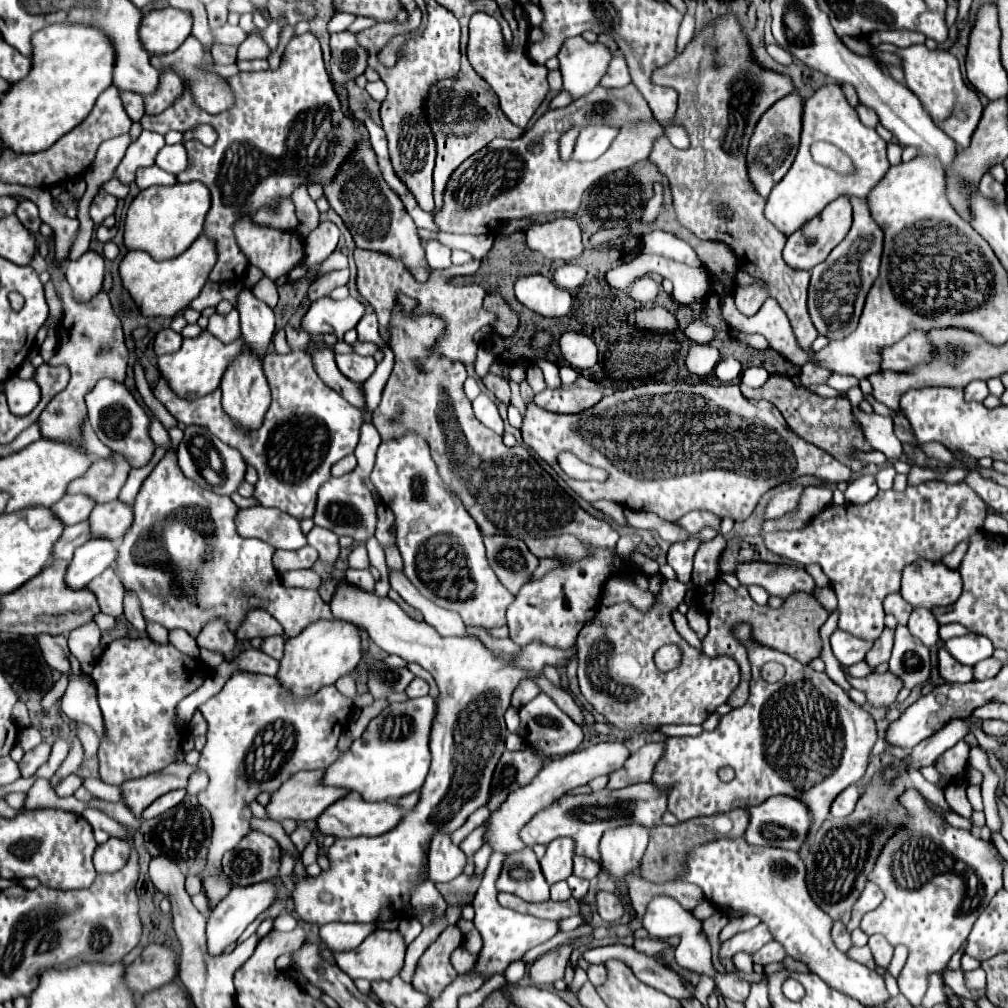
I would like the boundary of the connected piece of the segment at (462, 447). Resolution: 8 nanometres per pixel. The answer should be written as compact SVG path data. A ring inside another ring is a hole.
M399 295L397 305L391 309L393 315L387 331L389 345L395 353L395 367L383 389L381 403L373 411L373 425L377 427L381 437L399 437L401 433L405 433L405 429L415 429L417 433L421 433L421 437L425 437L431 447L431 455L439 467L443 481L453 487L453 493L461 497L465 509L477 521L483 533L513 535L521 539L571 533L577 535L579 541L593 541L593 545L615 547L615 543L619 541L619 533L607 521L601 521L587 511L581 511L581 505L577 505L577 501L567 495L547 471L541 469L541 465L527 453L525 447L505 447L501 435L493 433L477 421L471 409L471 401L463 391L463 381L467 377L465 365L461 361L451 361L435 351L439 337L445 335L445 321L431 313L415 315L415 309L417 301L407 295Z

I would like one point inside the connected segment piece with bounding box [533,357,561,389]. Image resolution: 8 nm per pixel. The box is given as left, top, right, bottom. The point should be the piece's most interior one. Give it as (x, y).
(549, 369)

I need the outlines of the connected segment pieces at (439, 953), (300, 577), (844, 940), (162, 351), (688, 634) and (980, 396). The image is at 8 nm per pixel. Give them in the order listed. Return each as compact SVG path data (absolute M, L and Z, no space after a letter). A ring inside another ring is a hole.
M449 925L423 953L417 963L413 985L435 1001L443 989L457 977L451 965L451 953L463 945L463 935L457 925Z
M303 569L303 571L287 571L281 575L283 585L287 587L305 587L305 589L315 589L319 591L321 587L321 577L313 569Z
M835 921L835 923L833 923L831 939L833 939L835 947L837 947L839 951L843 951L843 953L851 947L851 937L849 937L849 933L845 931L845 925L843 925L841 921Z
M161 329L155 337L155 353L157 355L167 355L175 353L181 347L181 335L175 333L173 329Z
M673 611L671 613L671 617L679 634L687 641L687 643L689 643L689 645L691 645L692 647L697 647L697 649L701 651L701 640L690 628L686 616L681 614L679 611Z
M971 381L965 387L965 399L967 401L983 401L989 395L985 381Z

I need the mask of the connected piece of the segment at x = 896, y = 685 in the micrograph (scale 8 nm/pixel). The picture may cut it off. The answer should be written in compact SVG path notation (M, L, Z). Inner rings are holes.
M875 671L863 679L847 677L847 681L851 683L851 687L863 691L867 697L867 703L873 705L875 709L887 709L889 705L893 705L899 689L903 687L901 681L897 681L897 677L893 677L891 673L879 675Z

